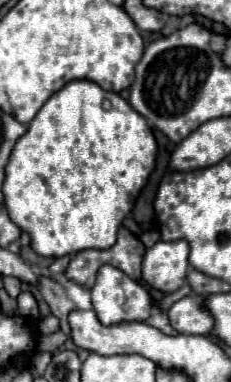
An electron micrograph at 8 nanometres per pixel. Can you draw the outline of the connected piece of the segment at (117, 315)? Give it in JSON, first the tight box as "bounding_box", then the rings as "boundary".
{"bounding_box":[91,266,151,326],"boundary":[[[101,266],[97,272],[95,286],[91,288],[91,300],[93,300],[93,310],[97,312],[97,318],[105,322],[105,326],[121,324],[121,322],[145,322],[151,314],[151,296],[149,292],[139,286],[135,280],[131,280],[127,274],[113,266]]]}

